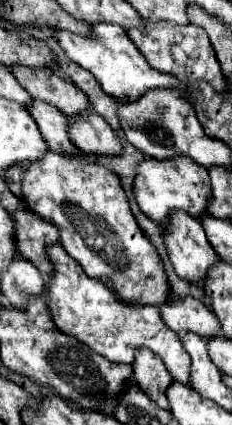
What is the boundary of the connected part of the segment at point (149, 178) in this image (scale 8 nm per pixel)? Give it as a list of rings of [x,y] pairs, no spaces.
[[[144,159],[138,165],[134,195],[146,217],[160,225],[168,225],[172,211],[186,211],[196,219],[208,215],[208,197],[212,195],[212,189],[208,171],[204,171],[204,167],[198,163],[192,163],[192,159],[172,159],[172,163],[156,163],[154,159]]]

